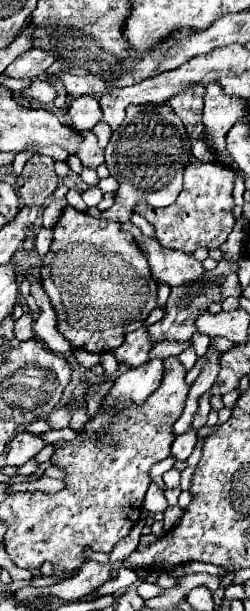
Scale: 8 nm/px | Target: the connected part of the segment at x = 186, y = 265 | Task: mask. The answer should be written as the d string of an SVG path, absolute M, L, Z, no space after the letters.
M131 222L123 224L123 230L129 230L135 242L143 242L143 248L147 252L145 256L151 266L151 274L157 282L163 282L167 286L185 286L203 278L205 268L199 260L195 260L195 256L179 250L163 248L155 238L143 236L141 230Z

